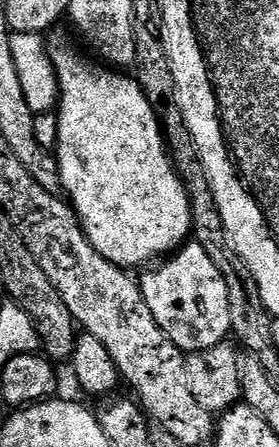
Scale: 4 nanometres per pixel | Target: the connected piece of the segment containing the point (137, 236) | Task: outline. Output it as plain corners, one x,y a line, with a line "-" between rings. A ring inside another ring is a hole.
52,37
48,38
47,48
57,76
59,94
55,110
58,119
55,156
61,176
59,185
62,190
65,188
64,196
77,214
81,229
91,247
95,247
103,259
126,271
137,271
158,259
168,258
190,240
193,220
189,192
169,156
157,112
151,107
147,95
143,95
136,76
124,77
121,74
124,72
116,68
106,67
96,60
88,61
75,46
68,45
61,37

